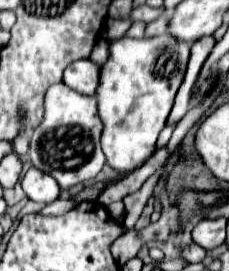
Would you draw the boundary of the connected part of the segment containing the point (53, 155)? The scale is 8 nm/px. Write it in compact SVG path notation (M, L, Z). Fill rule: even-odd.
M64 82L54 84L46 92L44 122L32 132L30 160L32 166L54 176L62 190L92 180L104 166L106 158L100 148L100 134L104 124L96 110L96 98L74 92Z

